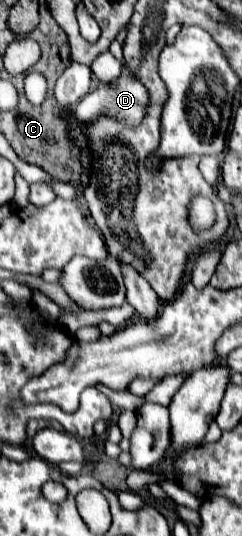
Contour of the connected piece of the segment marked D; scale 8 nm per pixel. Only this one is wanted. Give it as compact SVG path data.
M114 41L110 45L110 53L120 61L122 65L122 73L118 79L114 79L110 85L100 85L98 89L90 91L76 107L74 107L74 117L78 123L92 123L100 117L110 117L120 125L126 127L136 127L140 125L140 121L146 117L146 109L148 109L148 89L142 85L142 81L138 77L134 77L134 73L130 73L124 57L122 57L122 47L118 41Z

